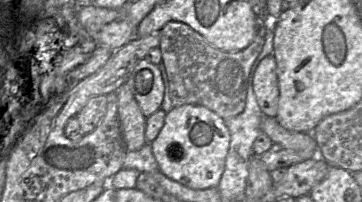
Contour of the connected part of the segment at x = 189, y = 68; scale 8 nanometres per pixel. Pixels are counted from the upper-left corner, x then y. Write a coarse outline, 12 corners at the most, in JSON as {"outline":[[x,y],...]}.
{"outline":[[181,22],[160,30],[172,106],[203,106],[223,120],[246,105],[253,41],[224,52]]}

